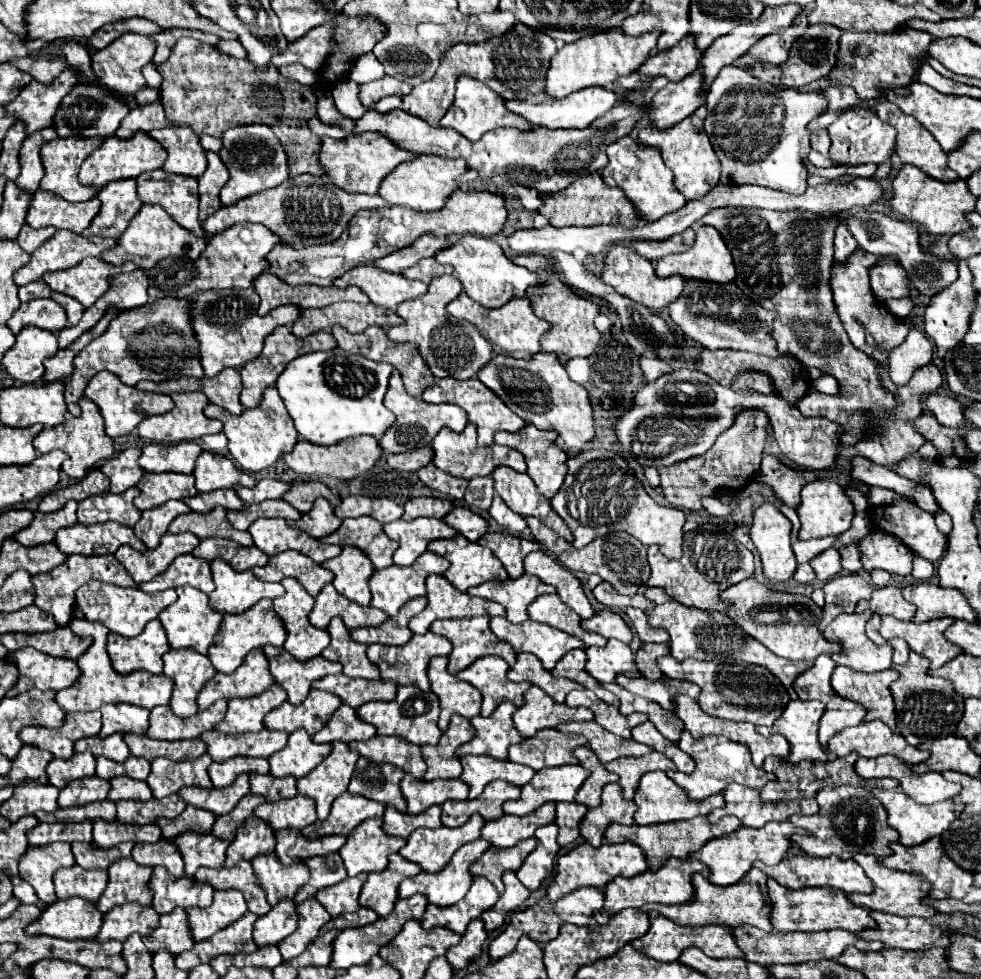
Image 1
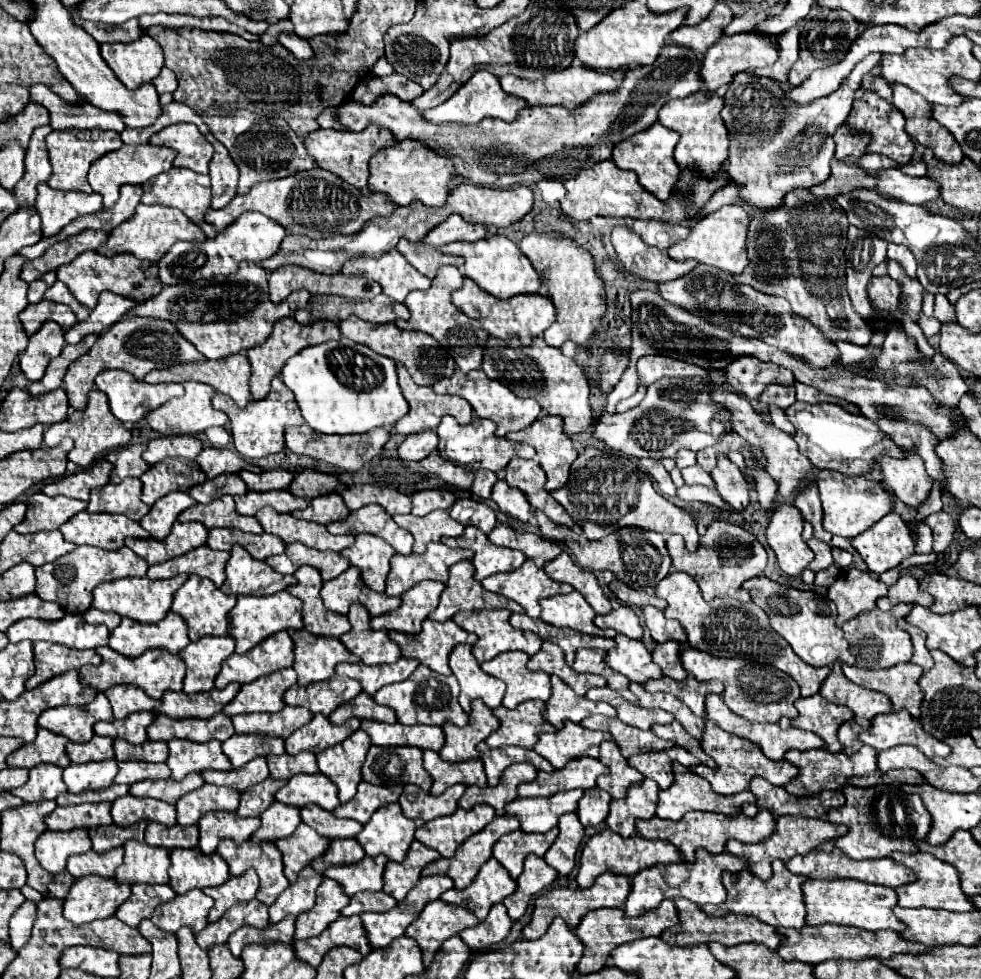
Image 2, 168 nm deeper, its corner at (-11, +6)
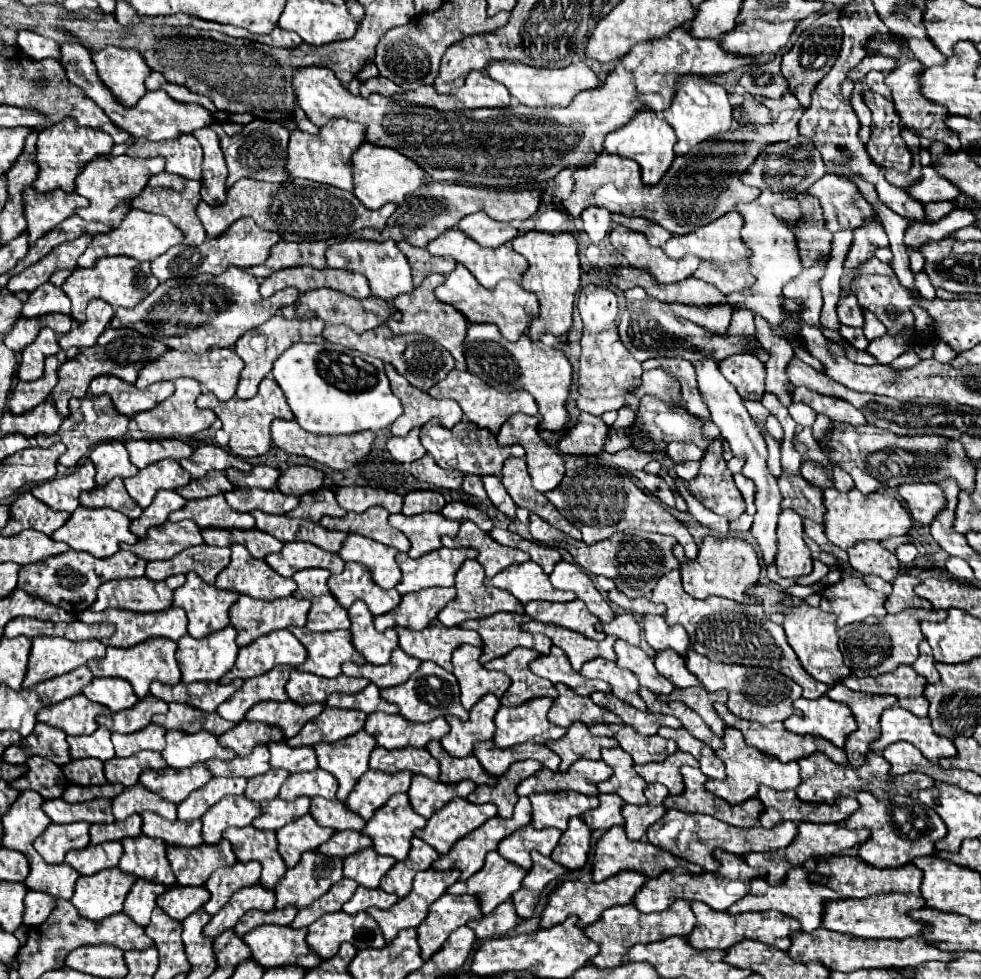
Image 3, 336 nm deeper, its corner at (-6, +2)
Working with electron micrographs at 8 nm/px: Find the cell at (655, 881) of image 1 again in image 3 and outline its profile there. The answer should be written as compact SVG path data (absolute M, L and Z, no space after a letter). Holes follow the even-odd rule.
M714 850L714 858L718 860L718 870L716 872L702 872L702 874L692 874L686 868L678 868L678 870L670 870L664 872L656 878L648 878L642 886L642 890L638 890L638 894L634 896L634 906L638 908L638 912L642 914L650 914L650 912L662 912L666 910L674 900L700 900L704 904L708 904L710 908L714 908L716 912L724 912L728 910L736 900L740 900L742 896L746 896L746 890L750 890L750 880L752 878L764 878L766 870L764 868L750 868L740 856L736 854L728 854L722 850Z

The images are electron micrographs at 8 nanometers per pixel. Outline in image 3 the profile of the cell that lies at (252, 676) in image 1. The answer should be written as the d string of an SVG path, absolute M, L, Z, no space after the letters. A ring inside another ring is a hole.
M274 630L246 648L238 650L236 664L230 672L226 672L220 682L230 684L234 678L254 678L260 676L274 666L288 664L288 666L298 666L306 660L306 650L302 650L302 644L290 634L288 630Z

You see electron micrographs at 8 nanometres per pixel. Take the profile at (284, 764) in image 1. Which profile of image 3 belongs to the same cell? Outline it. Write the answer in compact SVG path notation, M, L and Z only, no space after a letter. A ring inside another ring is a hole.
M326 706L318 718L310 720L296 736L288 738L286 744L292 748L300 748L316 746L318 742L336 742L362 730L364 722L366 714L358 710L334 710Z

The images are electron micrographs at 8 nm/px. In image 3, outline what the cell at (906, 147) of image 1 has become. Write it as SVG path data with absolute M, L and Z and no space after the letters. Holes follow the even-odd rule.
M912 58L912 60L906 60L904 64L900 64L898 68L894 68L888 76L886 76L886 86L892 88L892 98L894 98L894 106L896 106L896 112L900 116L900 120L904 122L904 126L912 132L916 132L918 136L922 136L924 140L928 142L942 142L948 146L948 150L954 154L960 150L960 140L954 132L946 130L940 126L940 122L944 120L946 112L942 112L942 106L934 106L932 102L926 102L926 98L922 98L922 94L918 94L918 80L914 78L914 74L918 74L918 70L922 70L924 66Z

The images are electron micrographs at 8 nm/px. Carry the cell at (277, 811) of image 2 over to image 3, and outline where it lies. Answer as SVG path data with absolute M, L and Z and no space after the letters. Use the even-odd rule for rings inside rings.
M274 798L262 806L262 816L252 822L258 830L280 830L282 826L302 818L308 814L310 800L308 798L296 798L294 802L284 802L282 798Z

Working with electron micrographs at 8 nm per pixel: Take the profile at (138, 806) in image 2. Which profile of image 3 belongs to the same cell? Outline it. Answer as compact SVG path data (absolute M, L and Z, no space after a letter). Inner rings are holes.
M142 784L130 786L130 790L124 790L112 800L112 814L116 820L126 820L128 816L142 812L154 812L166 820L176 820L176 804L154 796L154 792L144 790Z

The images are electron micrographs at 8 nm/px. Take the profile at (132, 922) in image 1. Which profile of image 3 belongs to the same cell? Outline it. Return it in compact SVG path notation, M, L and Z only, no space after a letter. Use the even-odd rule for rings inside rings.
M140 878L134 882L132 890L124 900L124 914L130 916L138 926L148 926L150 914L156 908L156 898L166 892L166 886L158 886L152 882L142 882Z

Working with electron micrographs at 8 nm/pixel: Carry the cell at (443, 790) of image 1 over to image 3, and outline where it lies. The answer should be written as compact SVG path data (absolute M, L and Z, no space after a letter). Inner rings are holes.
M430 742L430 746L426 746L426 750L430 754L434 754L434 758L440 762L440 782L444 782L444 784L472 780L474 784L494 786L494 782L496 782L494 776L490 776L490 774L486 774L486 770L482 770L476 756L452 758L442 750L440 742Z

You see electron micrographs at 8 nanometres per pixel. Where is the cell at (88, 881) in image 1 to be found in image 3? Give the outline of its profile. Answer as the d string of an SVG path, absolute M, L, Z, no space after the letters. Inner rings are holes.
M104 842L102 846L86 846L66 854L66 864L70 864L78 874L94 874L104 868L114 868L122 856L120 842Z

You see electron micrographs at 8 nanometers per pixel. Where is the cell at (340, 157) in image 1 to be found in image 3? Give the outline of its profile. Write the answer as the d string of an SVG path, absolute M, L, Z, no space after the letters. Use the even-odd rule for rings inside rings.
M334 120L320 128L318 136L306 134L302 130L294 130L290 134L290 146L288 146L288 170L292 178L308 178L314 182L330 184L342 190L352 192L354 180L352 180L352 154L366 142L366 124L350 122L350 120Z

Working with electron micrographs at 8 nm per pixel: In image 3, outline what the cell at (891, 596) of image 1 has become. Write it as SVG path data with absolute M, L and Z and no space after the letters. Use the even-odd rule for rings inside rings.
M900 574L892 582L892 586L894 586L892 594L888 594L888 598L886 598L886 612L888 614L898 614L898 612L902 612L906 608L926 608L926 610L932 610L932 606L930 606L928 600L918 598L914 594L914 586L918 582L920 580L914 578L914 576L910 576L910 574Z

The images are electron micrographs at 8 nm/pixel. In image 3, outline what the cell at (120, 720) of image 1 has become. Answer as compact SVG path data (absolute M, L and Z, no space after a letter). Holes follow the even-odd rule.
M94 678L92 686L86 686L86 690L82 690L82 694L88 696L90 700L110 708L112 714L116 714L120 710L128 710L138 702L132 686L120 678L114 678L114 680L112 678Z

